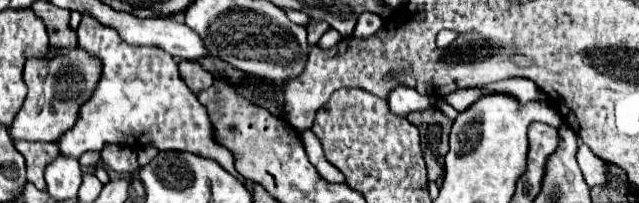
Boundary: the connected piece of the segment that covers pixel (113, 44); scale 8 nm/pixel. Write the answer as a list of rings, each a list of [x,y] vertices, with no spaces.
[[[90,16],[82,18],[82,34],[78,34],[78,44],[82,50],[102,62],[102,74],[92,96],[80,106],[76,124],[58,138],[56,144],[60,154],[80,158],[84,152],[100,152],[108,144],[132,146],[136,150],[140,146],[182,150],[216,160],[242,184],[248,184],[234,168],[234,154],[216,142],[214,126],[206,108],[182,82],[178,64],[170,54],[158,48],[128,46],[112,28],[100,26]]]

